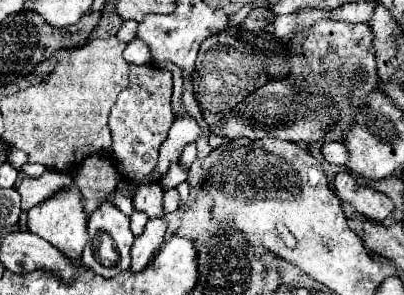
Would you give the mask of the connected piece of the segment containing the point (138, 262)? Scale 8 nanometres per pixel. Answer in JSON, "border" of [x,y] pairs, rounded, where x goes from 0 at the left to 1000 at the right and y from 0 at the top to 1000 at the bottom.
{"border":[[[369,742],[359,763],[359,783],[349,803],[334,810],[329,844],[324,844],[324,919],[344,925],[369,898],[369,878],[384,851],[394,851],[403,824],[413,756],[408,742]]]}

